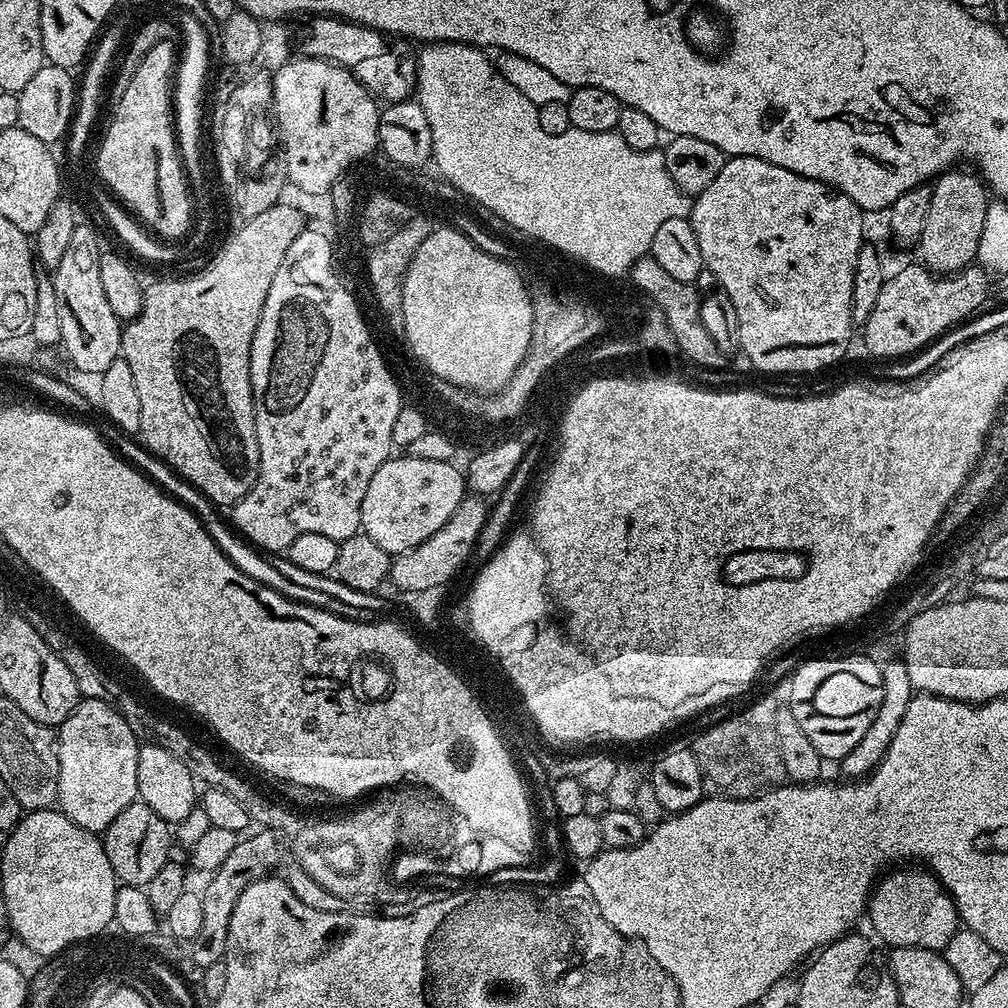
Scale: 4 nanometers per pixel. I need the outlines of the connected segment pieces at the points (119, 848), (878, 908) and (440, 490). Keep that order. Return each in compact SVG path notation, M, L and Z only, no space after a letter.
M139 802L126 806L126 810L122 810L122 814L114 818L114 822L110 822L110 826L102 833L102 839L106 858L110 858L110 866L121 885L144 888L150 878L154 878L154 874L158 874L158 870L166 866L171 853L168 851L172 848L172 836L168 831L168 821L158 818L158 814L150 810L150 806Z
M900 866L892 871L896 870L897 872L892 872L889 876L881 875L875 881L866 901L867 919L872 919L879 936L891 947L932 951L945 949L960 924L952 896L931 871L923 867Z
M400 454L389 458L382 466L378 466L378 474L370 478L370 486L366 486L366 498L362 498L360 511L360 527L363 535L374 538L382 550L390 554L403 554L416 548L426 538L430 538L458 510L466 495L466 476L461 469L446 462L430 462L430 458L414 458L407 454Z

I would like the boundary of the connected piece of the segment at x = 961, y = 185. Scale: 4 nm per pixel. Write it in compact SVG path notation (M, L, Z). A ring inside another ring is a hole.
M949 169L933 183L929 213L917 244L919 259L929 272L953 275L969 267L975 260L981 242L983 223L989 206L987 187L975 174Z

